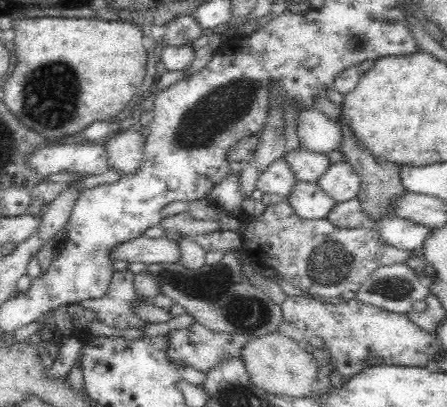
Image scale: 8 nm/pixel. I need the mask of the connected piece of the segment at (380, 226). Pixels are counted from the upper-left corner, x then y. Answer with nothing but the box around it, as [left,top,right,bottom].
[373,215,429,249]

